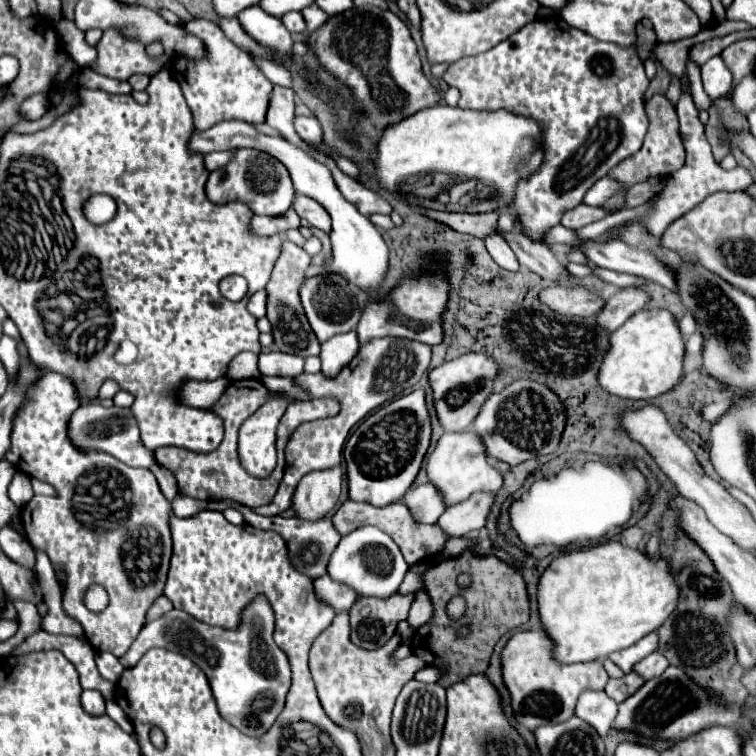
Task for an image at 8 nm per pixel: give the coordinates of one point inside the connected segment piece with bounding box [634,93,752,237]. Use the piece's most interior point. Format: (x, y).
(701, 176)

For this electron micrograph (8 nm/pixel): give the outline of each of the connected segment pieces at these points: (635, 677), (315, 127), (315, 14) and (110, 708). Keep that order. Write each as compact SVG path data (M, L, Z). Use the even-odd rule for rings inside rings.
M628 673L622 679L610 679L606 685L606 693L608 697L612 697L616 703L622 703L624 699L628 699L632 693L636 693L640 687L644 685L644 679L638 673Z
M294 117L294 129L306 143L322 143L322 129L316 117Z
M310 5L308 9L302 11L304 19L306 19L306 25L308 25L308 31L314 31L318 29L320 25L324 25L324 21L328 19L328 15L318 7L318 5Z
M112 699L106 701L106 713L113 719L125 732L134 733L134 727L127 715L124 713L118 703Z

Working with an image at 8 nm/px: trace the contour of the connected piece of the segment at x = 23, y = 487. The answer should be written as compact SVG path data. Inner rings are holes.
M18 471L16 475L14 475L12 479L12 483L10 483L10 487L8 487L8 497L17 505L17 507L21 508L32 499L32 489L30 489L30 479L28 479L28 475L24 475L22 471Z

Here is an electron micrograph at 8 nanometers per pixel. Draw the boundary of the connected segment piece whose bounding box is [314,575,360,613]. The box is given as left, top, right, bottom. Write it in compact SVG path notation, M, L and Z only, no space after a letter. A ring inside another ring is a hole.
M330 575L318 577L314 581L314 589L322 601L328 601L328 605L332 605L336 609L336 613L348 611L354 605L354 601L360 597L354 589L350 589L344 583L334 581Z

